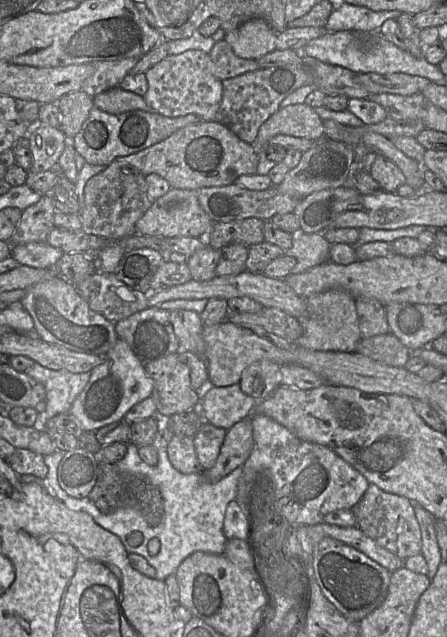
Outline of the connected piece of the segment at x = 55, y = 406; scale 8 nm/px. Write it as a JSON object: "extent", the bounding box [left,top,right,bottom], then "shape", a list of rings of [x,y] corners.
{"extent":[25,362,91,419],"shape":[[[34,362],[25,372],[45,387],[46,407],[43,419],[69,412],[74,400],[83,391],[91,376],[90,371],[73,373],[68,370],[53,370],[38,362]]]}

